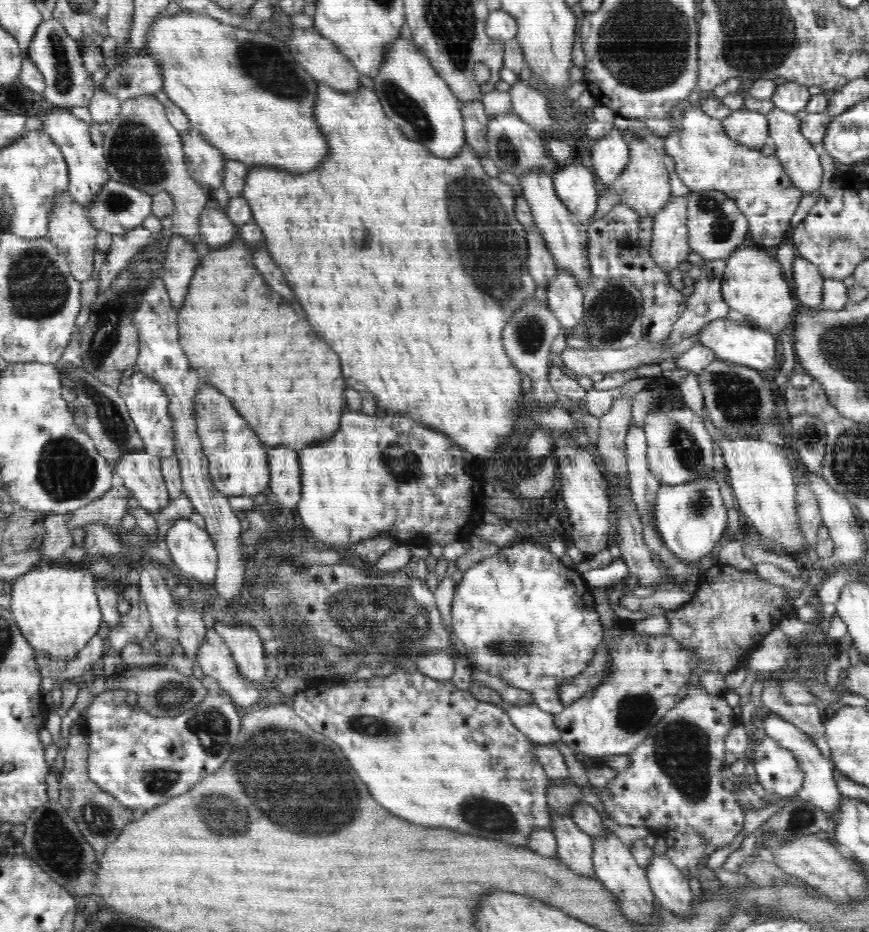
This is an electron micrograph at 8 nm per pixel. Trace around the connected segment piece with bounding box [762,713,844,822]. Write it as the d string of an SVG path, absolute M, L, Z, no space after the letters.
M774 713L768 714L768 716L763 719L762 726L764 727L764 731L766 731L766 735L770 737L770 740L774 740L780 748L796 757L800 768L804 771L804 782L802 782L802 788L797 795L797 799L804 800L822 810L825 816L829 818L829 821L833 822L834 816L836 816L838 810L840 810L840 804L842 804L841 798L844 796L836 786L833 777L834 770L832 770L831 767L832 762L824 758L824 755L820 753L814 741L812 741L806 733L802 733L800 728L782 719L780 716Z

